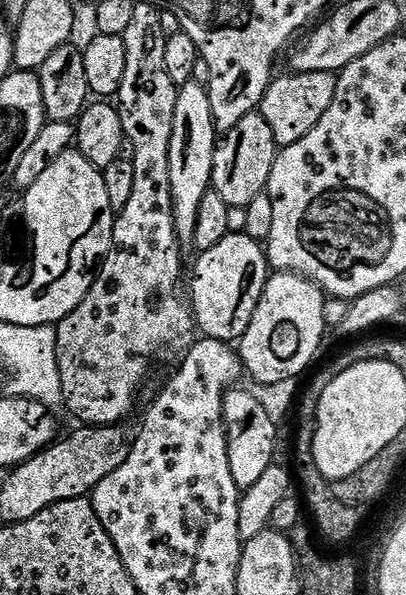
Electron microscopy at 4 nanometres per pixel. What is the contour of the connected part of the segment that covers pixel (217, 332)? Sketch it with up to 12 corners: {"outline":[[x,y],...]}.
{"outline":[[230,231],[203,250],[190,308],[239,342],[270,276],[265,246]]}

